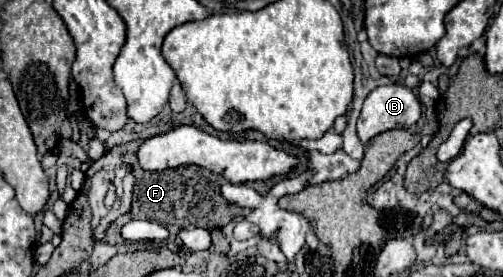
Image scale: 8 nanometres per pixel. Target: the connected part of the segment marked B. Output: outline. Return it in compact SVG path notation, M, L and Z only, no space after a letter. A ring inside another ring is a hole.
M389 84L375 88L363 102L357 134L363 144L373 136L393 130L409 128L421 118L421 104L411 88L403 84Z

